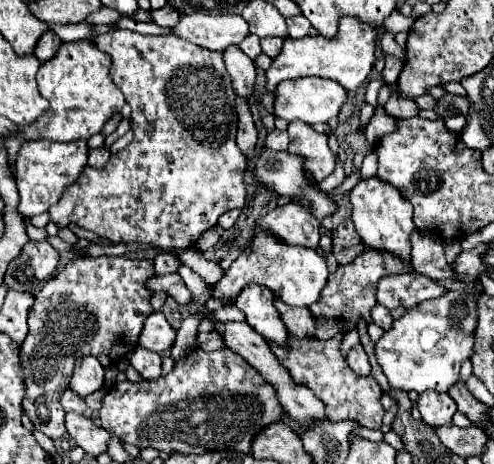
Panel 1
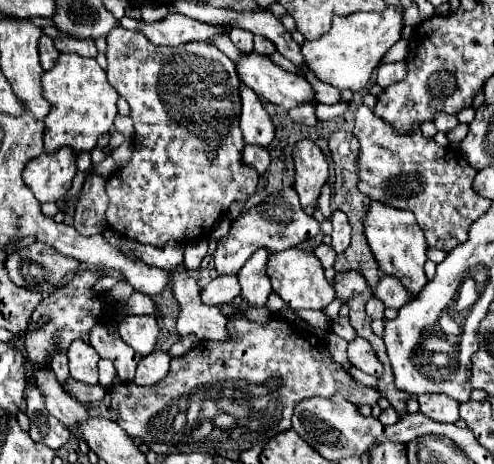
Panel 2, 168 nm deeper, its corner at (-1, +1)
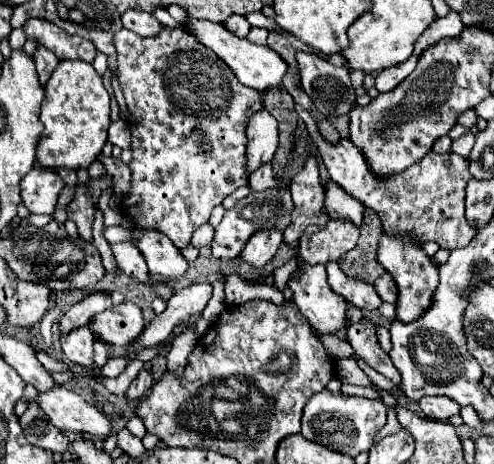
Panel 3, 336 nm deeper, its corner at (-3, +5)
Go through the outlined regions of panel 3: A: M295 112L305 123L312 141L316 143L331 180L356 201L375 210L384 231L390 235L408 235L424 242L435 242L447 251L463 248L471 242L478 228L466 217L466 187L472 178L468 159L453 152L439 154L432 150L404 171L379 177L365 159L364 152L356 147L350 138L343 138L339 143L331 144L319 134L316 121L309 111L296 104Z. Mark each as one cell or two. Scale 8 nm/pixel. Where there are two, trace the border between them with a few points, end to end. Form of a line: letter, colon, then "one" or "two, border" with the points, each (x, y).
A: one

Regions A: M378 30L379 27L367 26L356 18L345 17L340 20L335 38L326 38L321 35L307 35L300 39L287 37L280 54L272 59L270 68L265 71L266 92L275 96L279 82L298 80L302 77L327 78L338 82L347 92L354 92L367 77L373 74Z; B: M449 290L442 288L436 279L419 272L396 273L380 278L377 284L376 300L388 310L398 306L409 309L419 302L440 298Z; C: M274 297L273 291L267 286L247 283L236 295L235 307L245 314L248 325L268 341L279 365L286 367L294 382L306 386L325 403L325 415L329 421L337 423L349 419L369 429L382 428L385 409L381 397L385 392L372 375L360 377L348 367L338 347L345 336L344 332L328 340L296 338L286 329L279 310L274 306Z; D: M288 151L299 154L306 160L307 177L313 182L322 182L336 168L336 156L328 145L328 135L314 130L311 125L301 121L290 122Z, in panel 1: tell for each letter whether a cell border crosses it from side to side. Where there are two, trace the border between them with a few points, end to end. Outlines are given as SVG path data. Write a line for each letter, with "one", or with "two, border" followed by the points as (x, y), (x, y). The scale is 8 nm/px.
A: one
B: one
C: two, border (289, 334), (287, 346), (280, 346), (272, 341), (268, 342)
D: one

